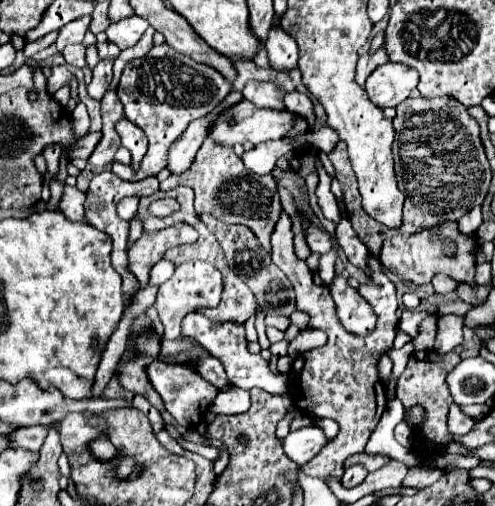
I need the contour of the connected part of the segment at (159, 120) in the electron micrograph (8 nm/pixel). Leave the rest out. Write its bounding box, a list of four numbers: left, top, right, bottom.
[112,43,230,181]

